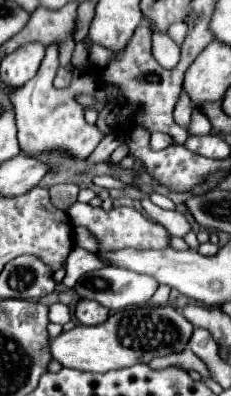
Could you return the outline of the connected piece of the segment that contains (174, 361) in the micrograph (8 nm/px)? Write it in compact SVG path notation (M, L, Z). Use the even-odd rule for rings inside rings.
M184 349L182 352L171 352L171 354L163 357L156 357L148 365L154 370L169 366L179 366L186 371L195 370L204 378L211 378L204 362L187 349Z

